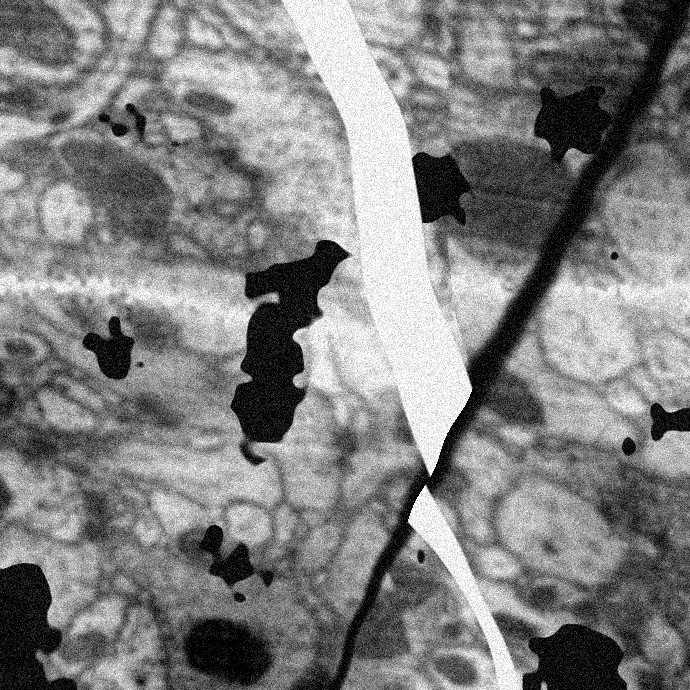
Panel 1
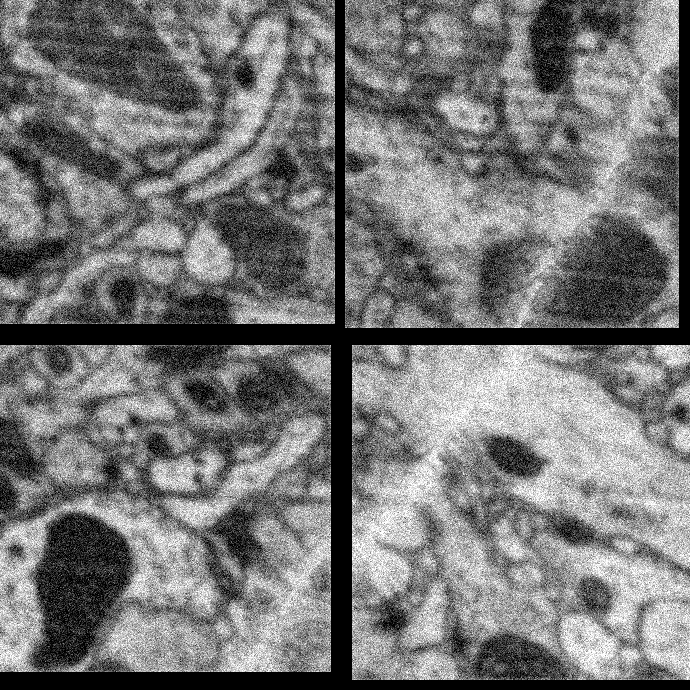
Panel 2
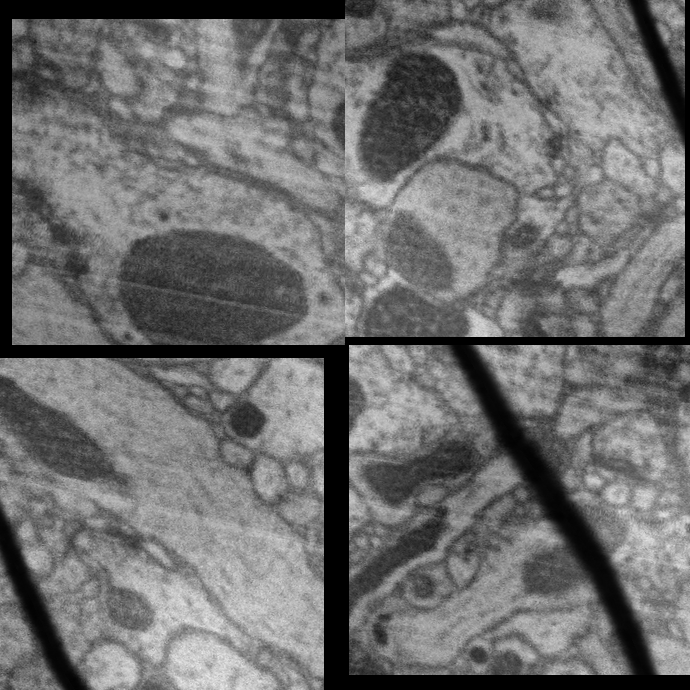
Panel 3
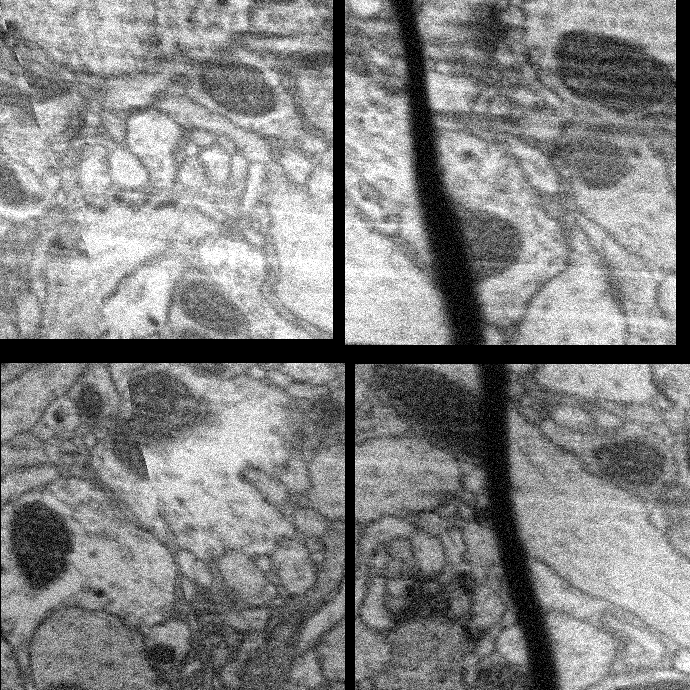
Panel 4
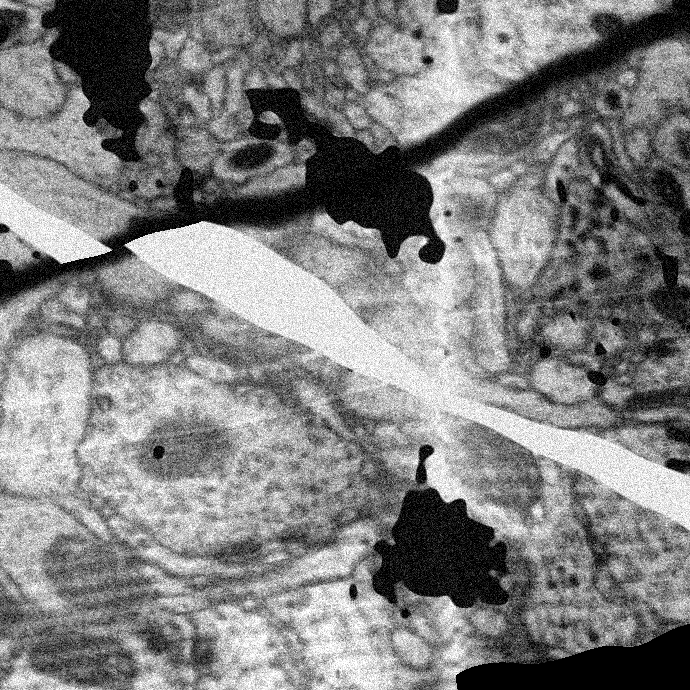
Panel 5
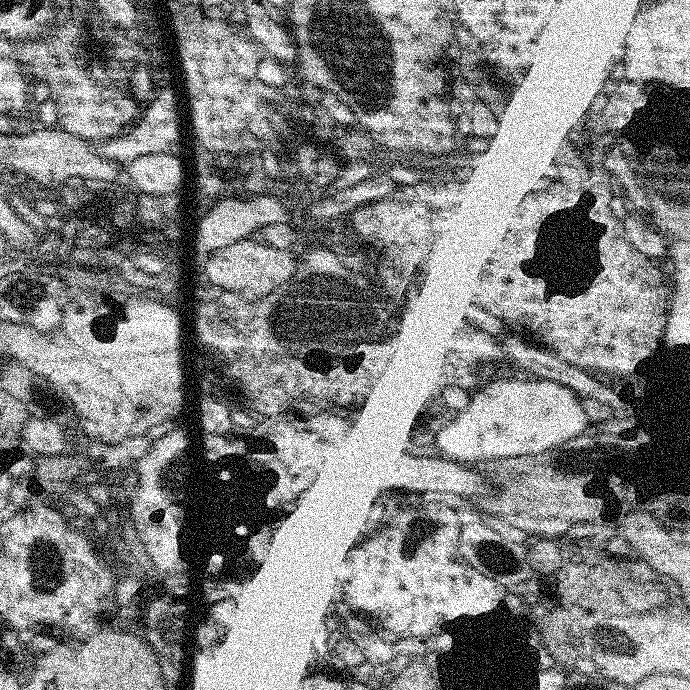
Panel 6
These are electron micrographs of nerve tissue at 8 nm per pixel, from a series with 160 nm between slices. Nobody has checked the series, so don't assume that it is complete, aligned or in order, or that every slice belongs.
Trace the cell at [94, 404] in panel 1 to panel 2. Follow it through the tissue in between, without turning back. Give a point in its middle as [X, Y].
[156, 441]

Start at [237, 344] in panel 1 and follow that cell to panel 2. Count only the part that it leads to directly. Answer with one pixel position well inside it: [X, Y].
[560, 441]

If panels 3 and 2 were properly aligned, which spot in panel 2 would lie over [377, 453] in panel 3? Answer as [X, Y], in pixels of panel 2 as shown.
[1, 241]

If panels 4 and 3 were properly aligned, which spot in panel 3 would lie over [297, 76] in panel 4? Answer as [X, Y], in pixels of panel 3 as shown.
[19, 118]

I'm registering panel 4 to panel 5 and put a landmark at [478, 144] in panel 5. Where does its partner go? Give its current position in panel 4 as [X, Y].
[182, 390]

